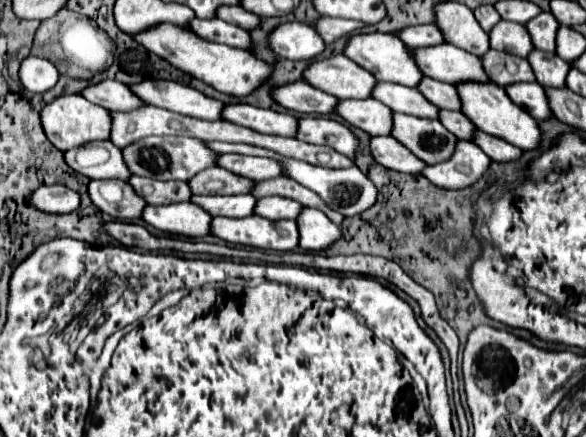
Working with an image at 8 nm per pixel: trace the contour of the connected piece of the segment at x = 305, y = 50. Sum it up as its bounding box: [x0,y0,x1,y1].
[270,22,326,60]

